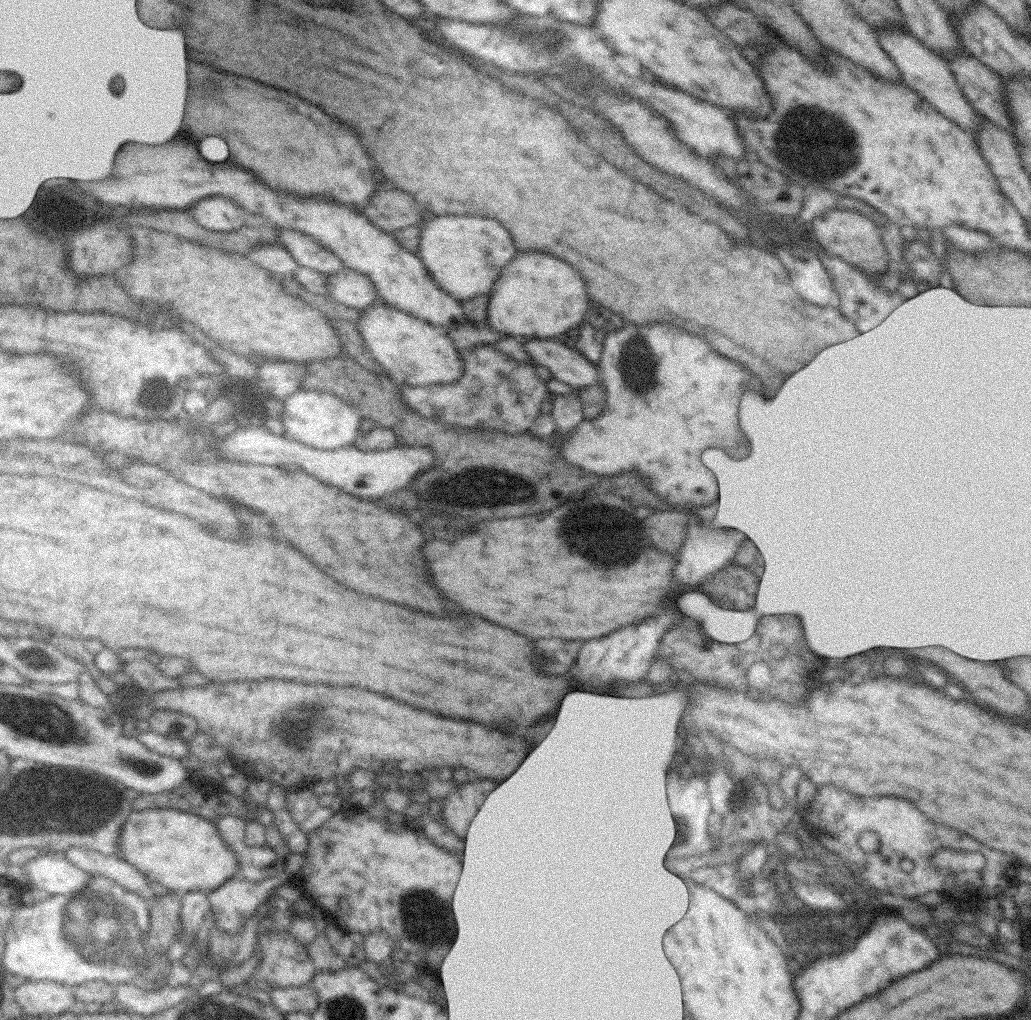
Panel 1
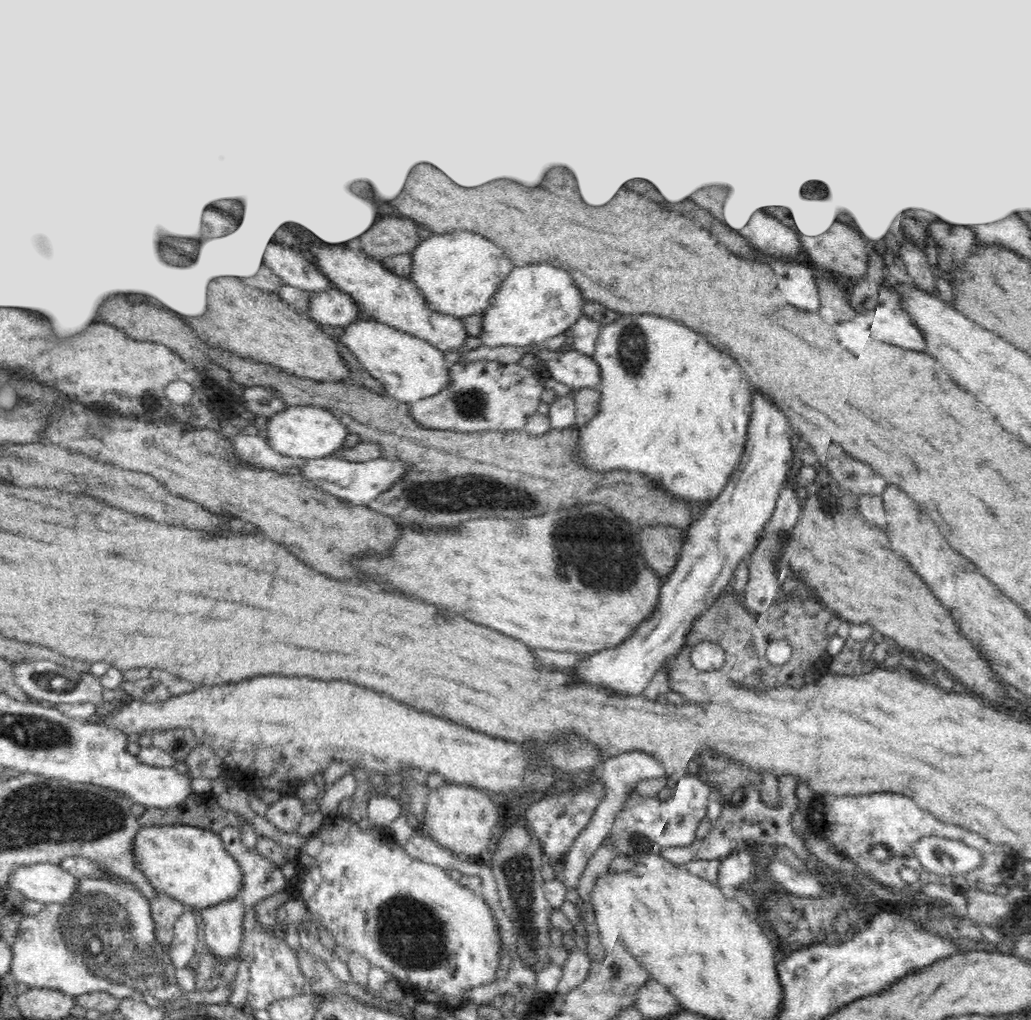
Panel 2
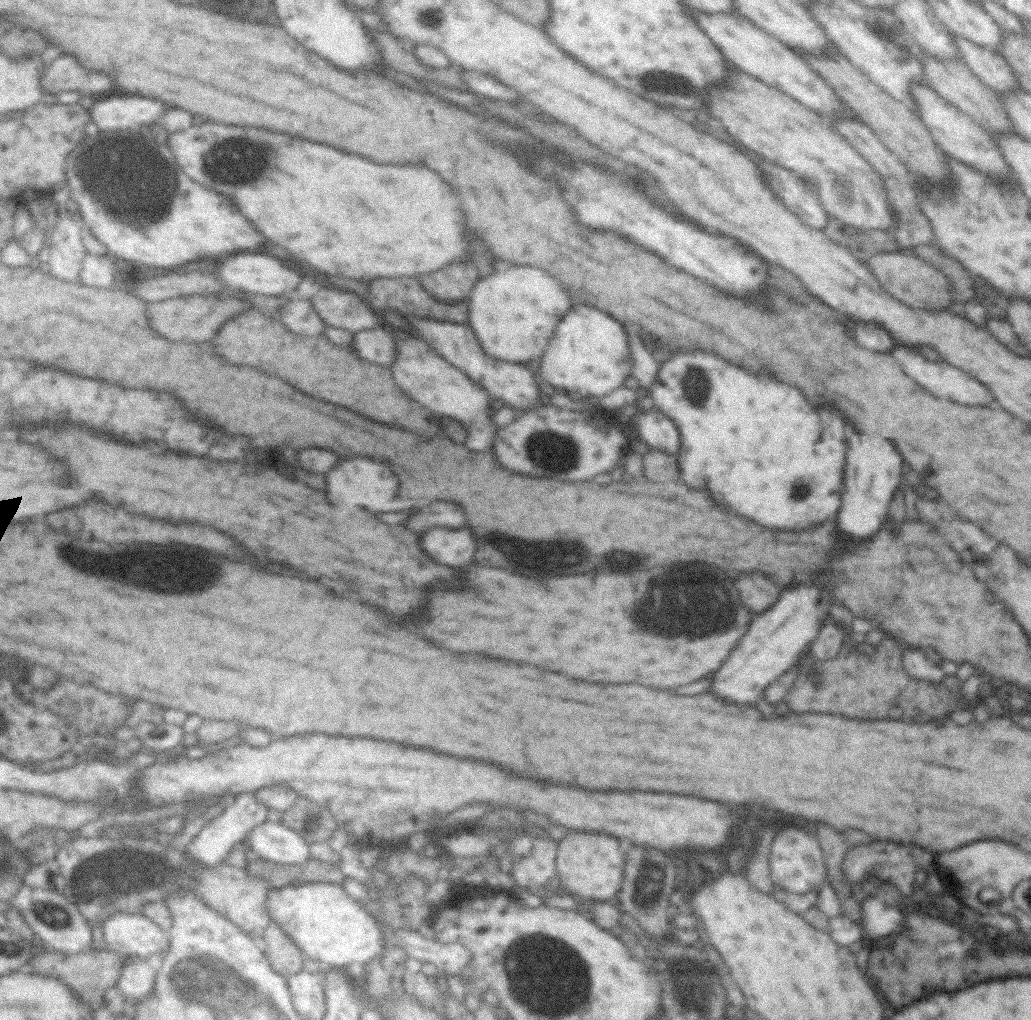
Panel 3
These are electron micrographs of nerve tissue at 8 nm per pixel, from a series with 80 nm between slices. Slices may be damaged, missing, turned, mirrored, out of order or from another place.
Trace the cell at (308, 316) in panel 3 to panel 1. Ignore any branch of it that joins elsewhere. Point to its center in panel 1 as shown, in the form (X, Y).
(275, 259)

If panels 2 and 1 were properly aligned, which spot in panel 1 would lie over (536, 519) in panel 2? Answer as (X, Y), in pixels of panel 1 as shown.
(544, 514)

